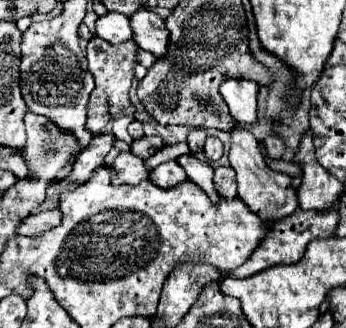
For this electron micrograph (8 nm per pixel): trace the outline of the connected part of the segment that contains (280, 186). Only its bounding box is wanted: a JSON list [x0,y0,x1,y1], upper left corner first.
[229,128,299,218]

